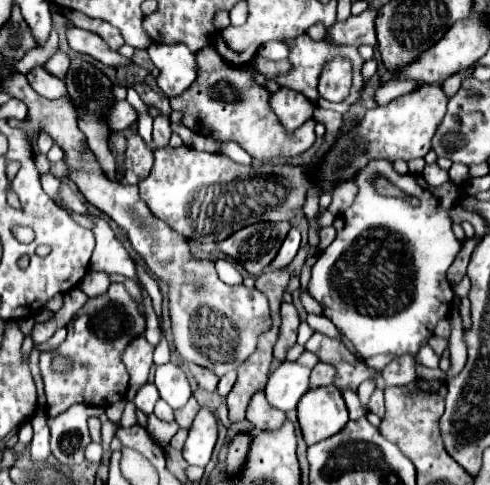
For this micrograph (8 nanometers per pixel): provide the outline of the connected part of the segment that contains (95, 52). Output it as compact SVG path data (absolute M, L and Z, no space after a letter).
M71 28L67 30L67 42L69 46L75 50L75 52L81 52L81 54L89 54L93 56L95 60L107 64L107 66L131 66L133 62L123 58L121 54L117 52L111 52L107 48L107 44L93 32L89 30L81 30L81 28Z

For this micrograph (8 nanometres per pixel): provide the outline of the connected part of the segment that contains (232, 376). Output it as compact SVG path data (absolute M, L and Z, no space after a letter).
M233 370L233 372L227 372L225 376L221 376L221 380L219 380L219 390L217 390L217 392L219 392L221 396L227 396L227 394L231 392L235 380L237 380L237 372L235 372L235 370Z

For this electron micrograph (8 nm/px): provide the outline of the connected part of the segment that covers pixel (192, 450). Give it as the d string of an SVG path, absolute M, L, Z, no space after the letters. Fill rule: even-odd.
M207 406L197 412L187 440L183 444L183 458L193 466L207 466L217 442L217 418Z

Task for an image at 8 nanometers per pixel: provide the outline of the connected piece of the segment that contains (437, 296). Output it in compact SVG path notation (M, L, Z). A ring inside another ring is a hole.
M383 158L369 160L369 164L357 172L355 184L359 188L355 202L335 218L333 226L337 230L337 236L331 242L331 246L325 252L321 252L317 262L313 264L307 290L323 306L323 316L329 318L341 330L341 334L355 346L355 350L363 358L371 358L375 354L387 354L387 352L391 352L393 356L415 354L423 344L427 344L427 340L431 338L431 330L441 318L447 316L453 302L453 290L445 274L447 268L453 264L461 248L461 242L455 238L451 230L449 210L457 206L463 186L449 180L447 184L433 188L419 174L415 176L415 174L395 172L393 162ZM375 174L385 176L389 182L399 186L405 194L417 196L421 200L421 206L413 208L405 200L377 194L371 186L371 178Z

